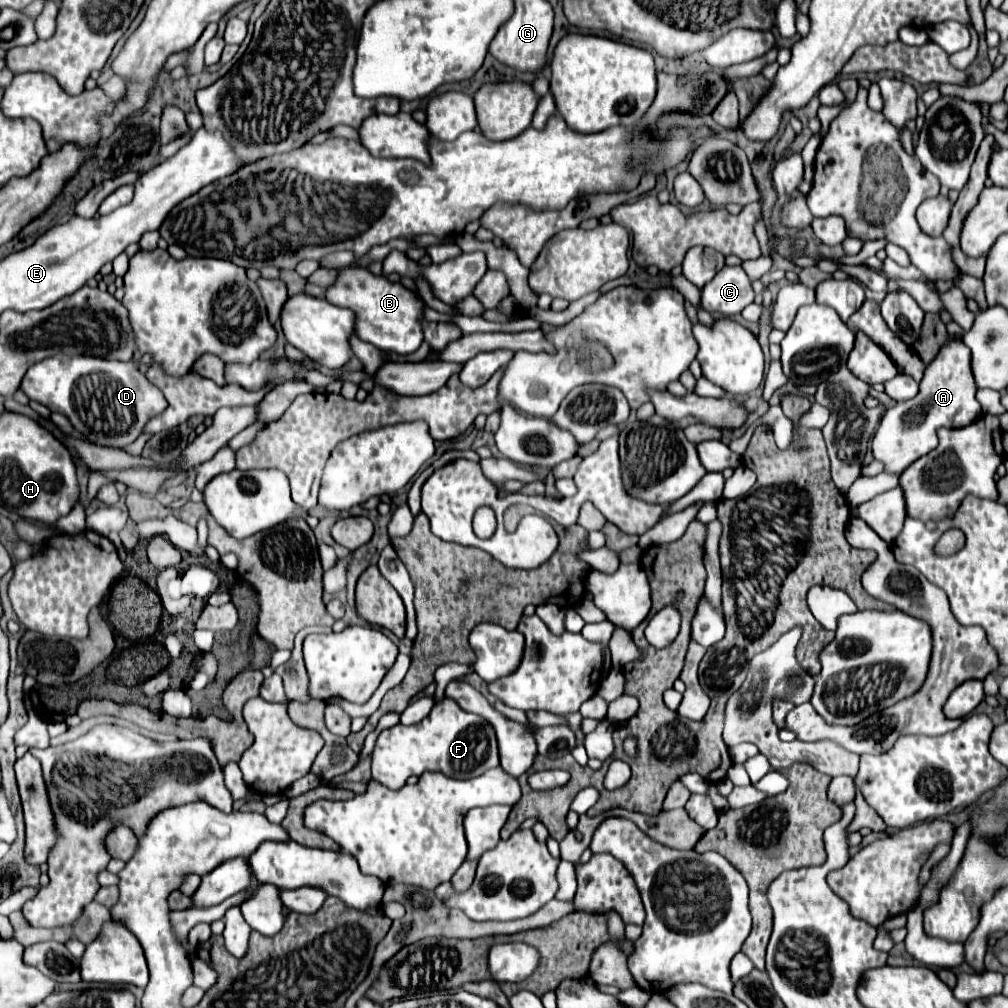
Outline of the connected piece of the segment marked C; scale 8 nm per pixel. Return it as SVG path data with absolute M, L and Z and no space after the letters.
M725 265L703 289L701 289L701 305L709 313L717 313L721 317L731 317L741 313L749 303L753 303L755 293L751 287L751 279L741 267Z

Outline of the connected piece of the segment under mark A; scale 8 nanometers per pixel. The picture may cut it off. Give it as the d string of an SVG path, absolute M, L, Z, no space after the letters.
M949 337L933 363L927 365L925 377L919 383L919 393L913 399L897 403L889 409L871 441L873 459L881 461L885 473L901 475L915 459L937 447L937 427L965 427L981 417L981 405L975 399L975 379L971 373L971 351L957 337Z

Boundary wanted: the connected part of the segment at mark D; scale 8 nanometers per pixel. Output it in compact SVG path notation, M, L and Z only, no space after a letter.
M55 355L35 363L25 373L19 389L51 411L63 413L77 431L103 447L125 447L133 443L143 425L165 409L165 397L145 379L133 361L107 361L89 355Z

